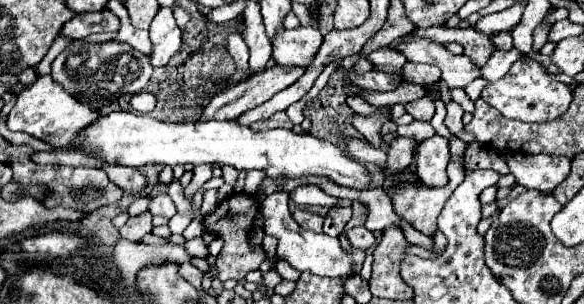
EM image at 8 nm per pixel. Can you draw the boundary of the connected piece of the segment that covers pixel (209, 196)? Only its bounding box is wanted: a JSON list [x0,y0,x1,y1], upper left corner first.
[200,189,217,216]

